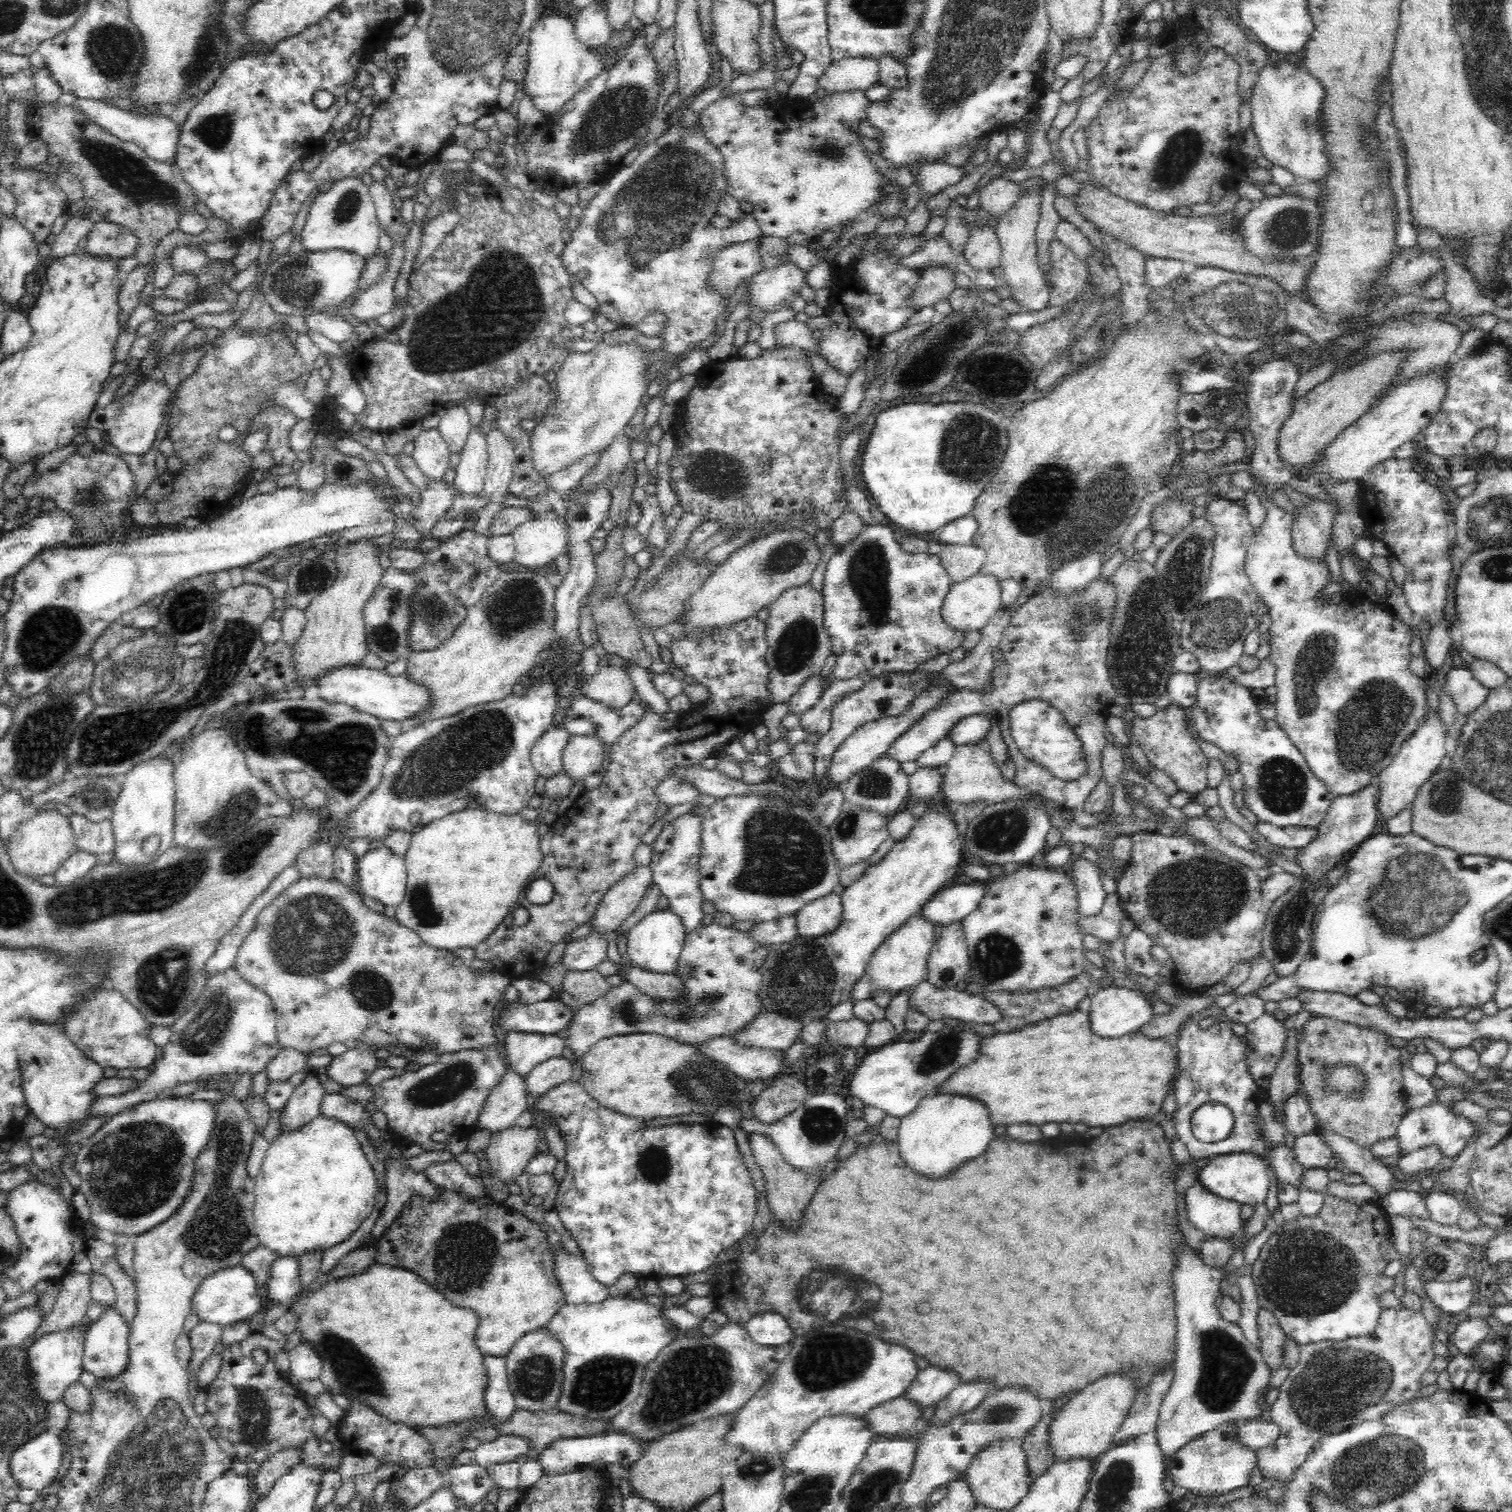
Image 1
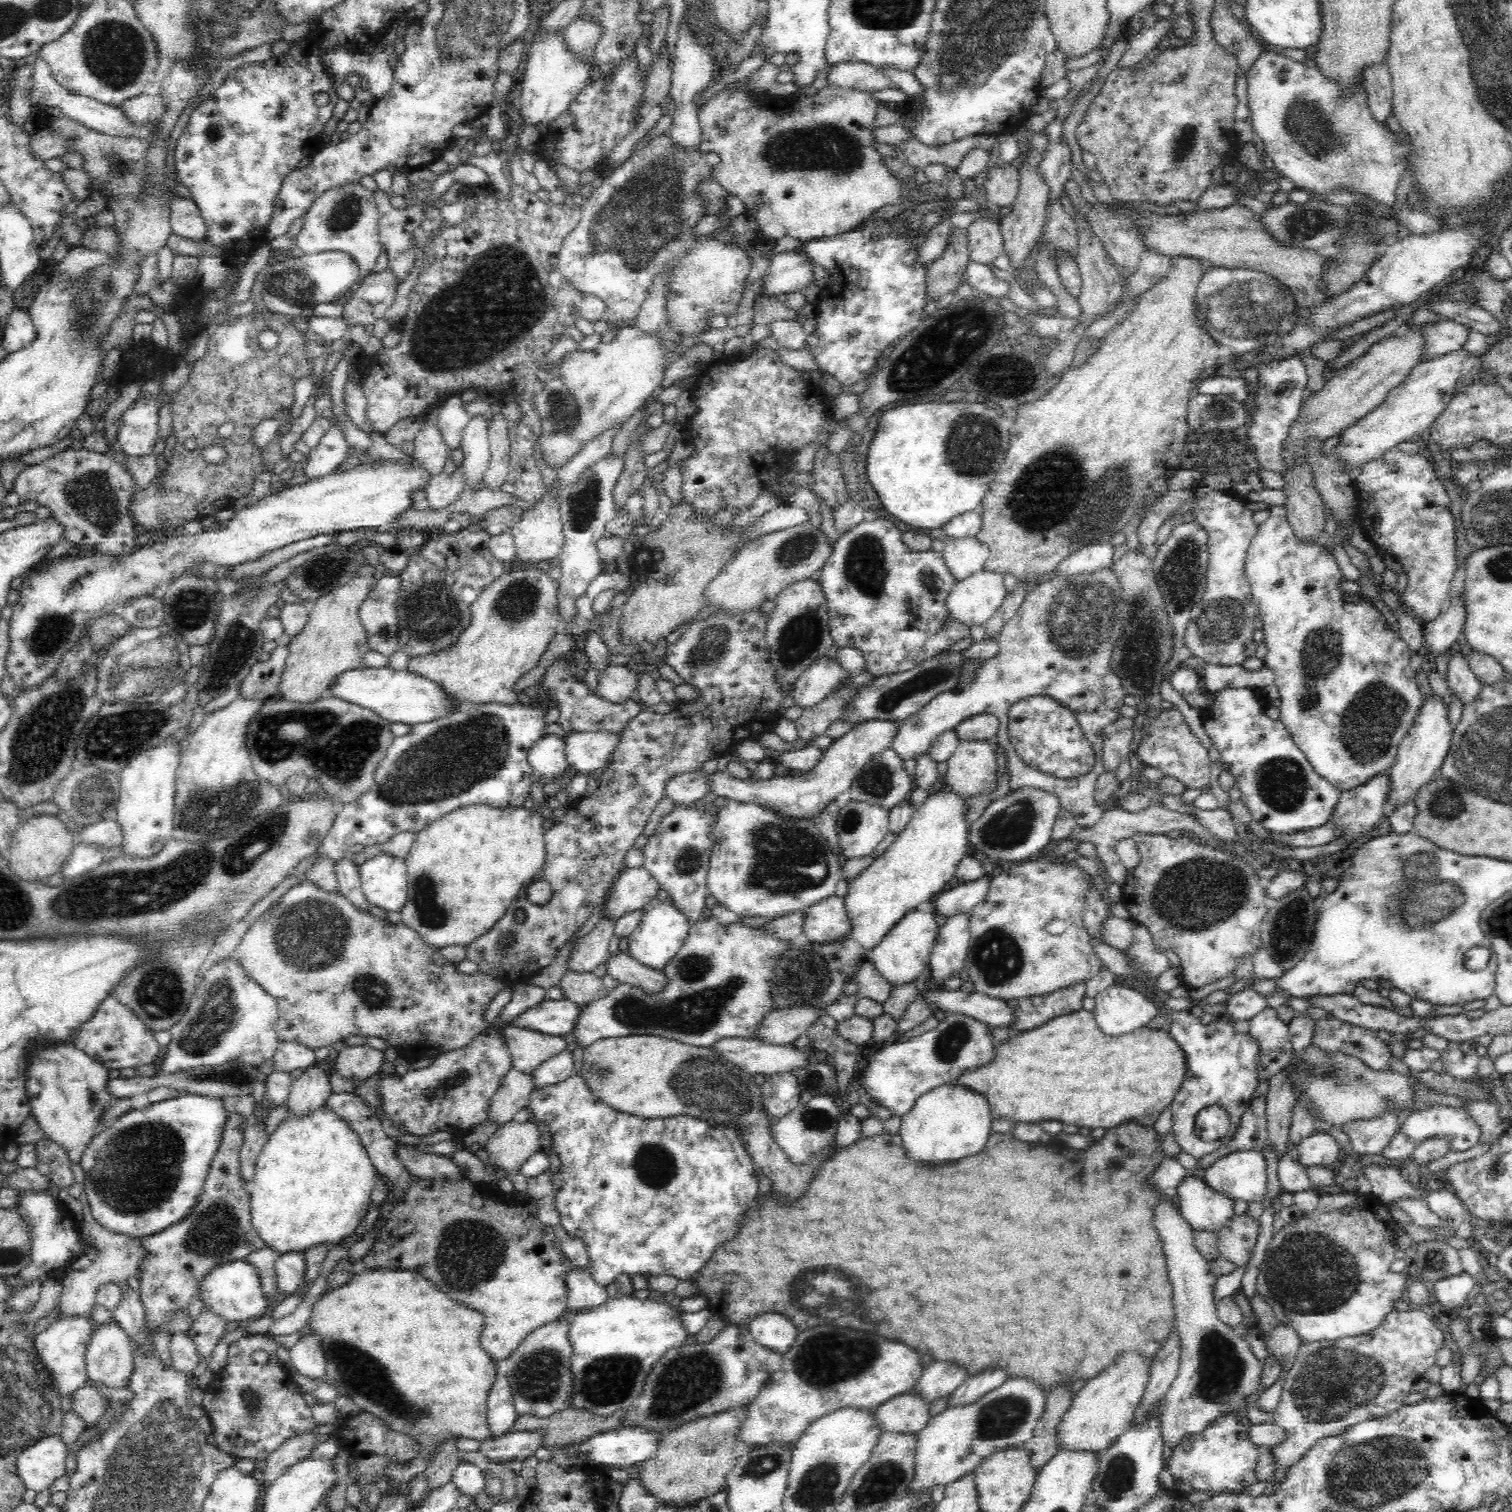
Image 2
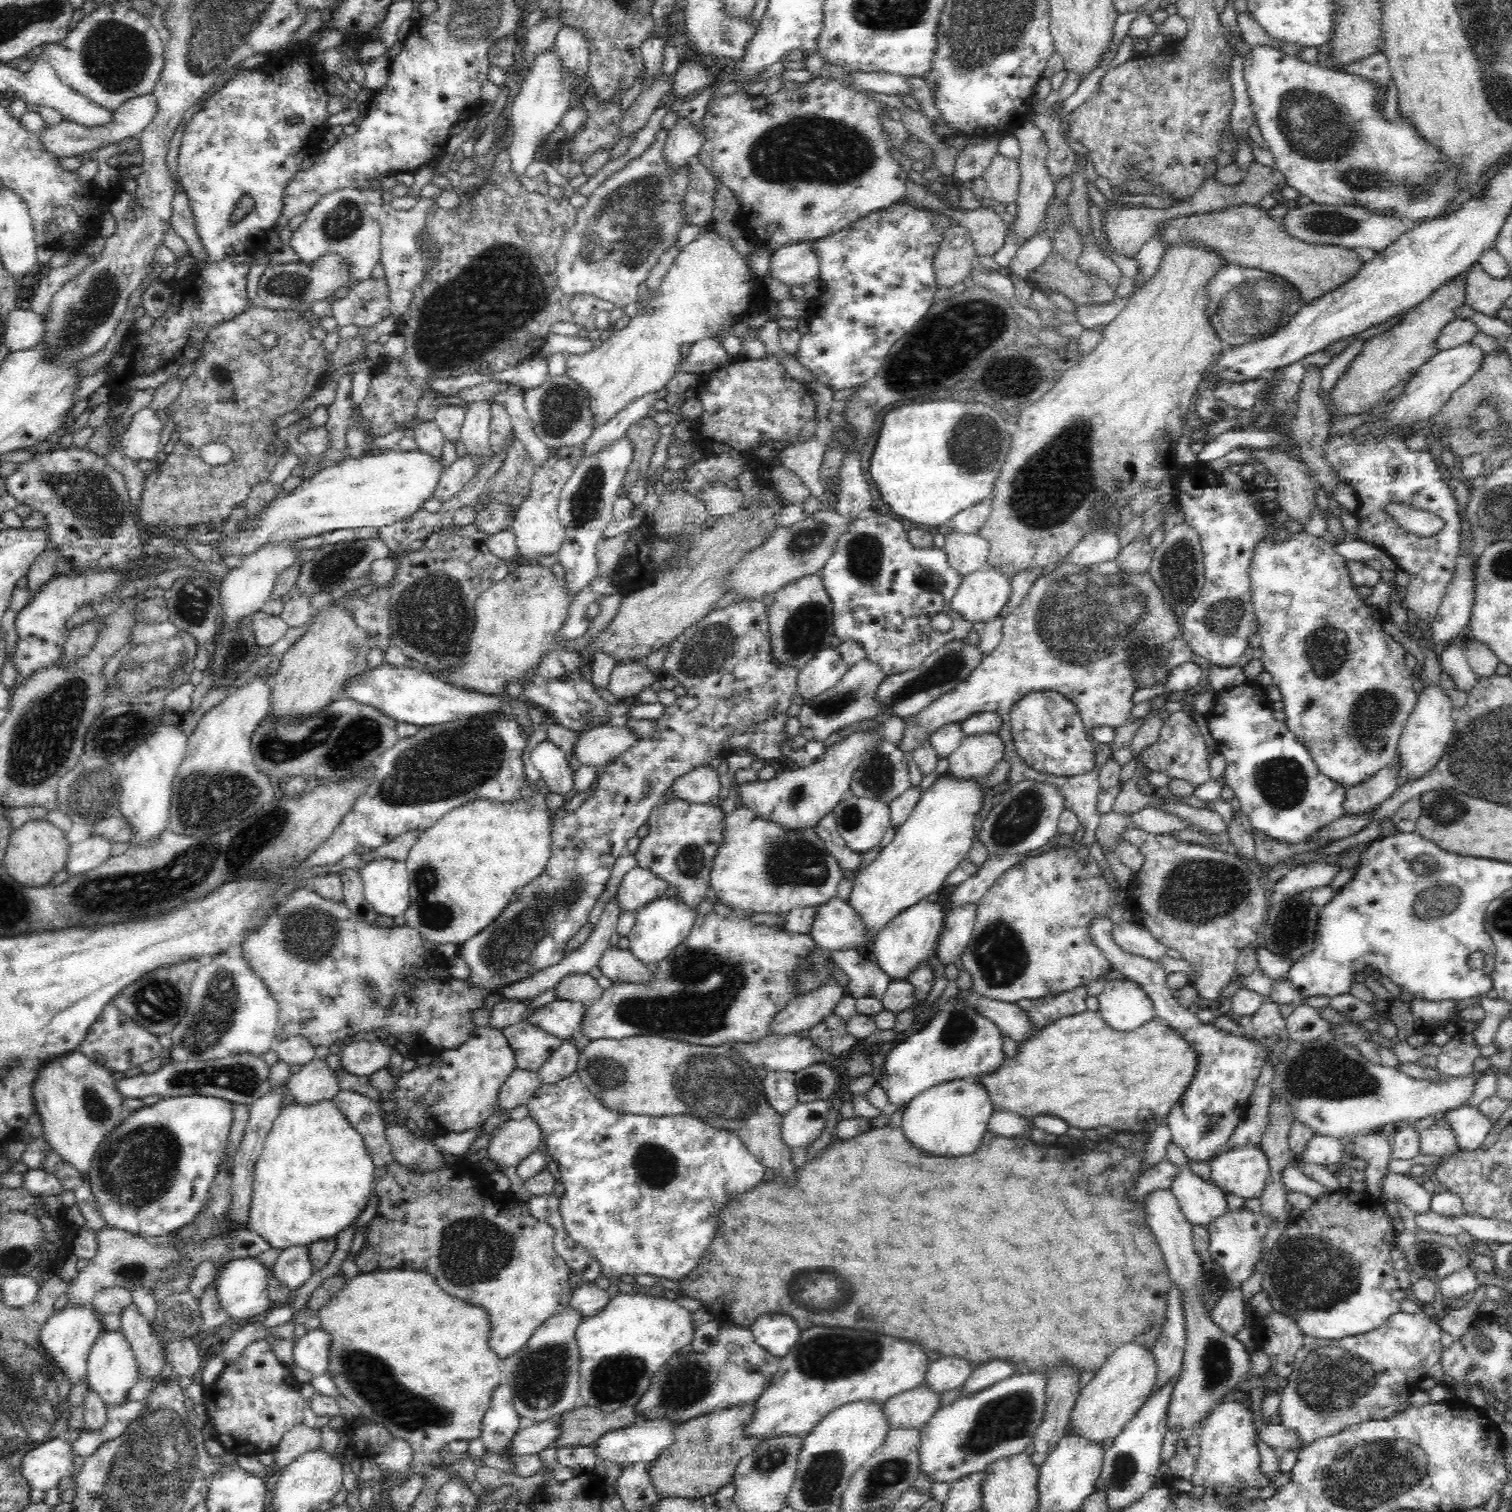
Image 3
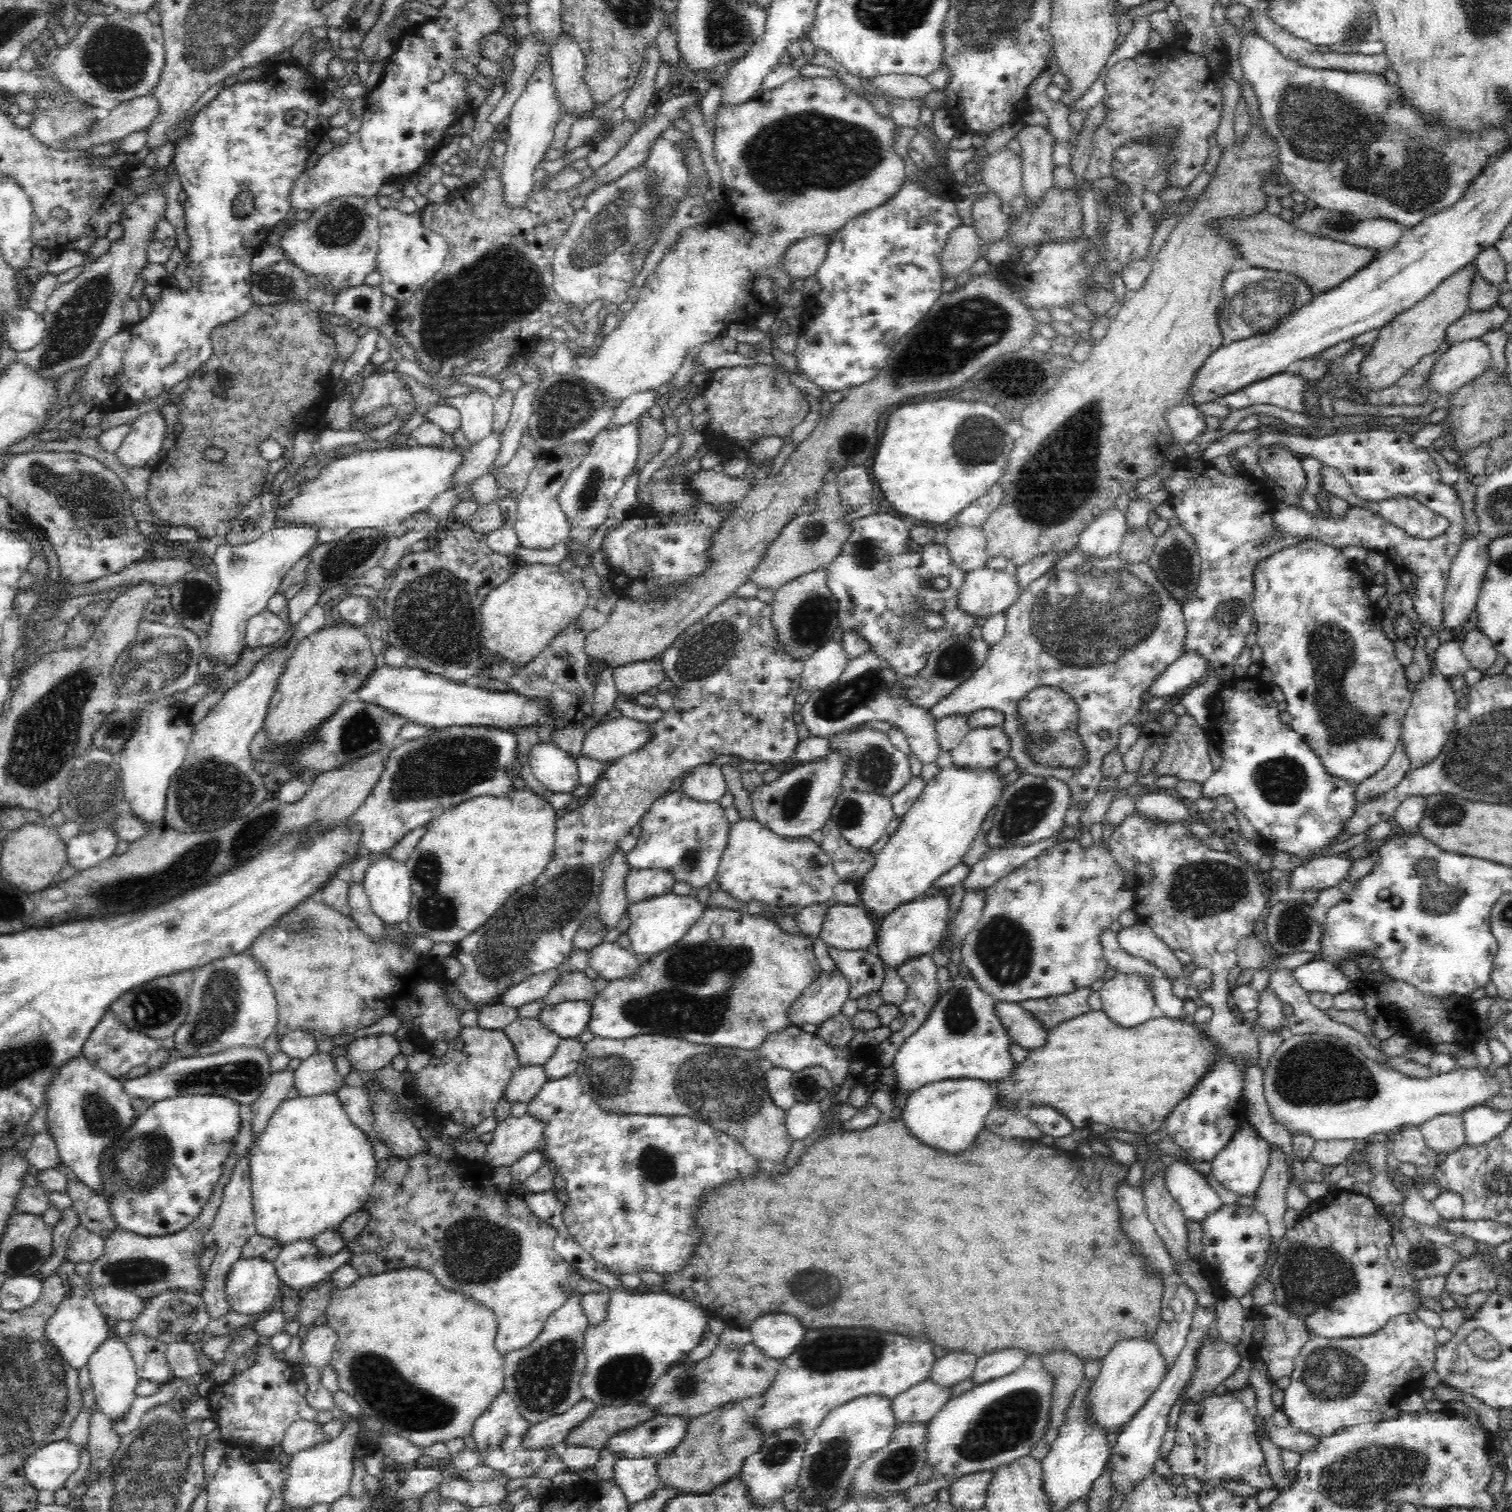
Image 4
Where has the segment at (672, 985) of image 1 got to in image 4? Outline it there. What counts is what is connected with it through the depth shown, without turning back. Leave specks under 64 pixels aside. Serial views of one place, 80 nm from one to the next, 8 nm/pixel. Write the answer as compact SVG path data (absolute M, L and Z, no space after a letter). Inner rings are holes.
M604 941L589 956L589 966L608 981L634 976L639 971L639 959L634 952L621 948L616 942Z

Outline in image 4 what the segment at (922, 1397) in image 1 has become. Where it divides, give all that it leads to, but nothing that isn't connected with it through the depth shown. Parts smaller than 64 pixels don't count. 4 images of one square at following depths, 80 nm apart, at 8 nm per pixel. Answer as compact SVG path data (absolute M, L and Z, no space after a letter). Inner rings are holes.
M966 1352L946 1354L932 1366L928 1378L932 1379L936 1385L952 1388L955 1384L971 1378L977 1364L976 1360L978 1358L974 1354L966 1354Z

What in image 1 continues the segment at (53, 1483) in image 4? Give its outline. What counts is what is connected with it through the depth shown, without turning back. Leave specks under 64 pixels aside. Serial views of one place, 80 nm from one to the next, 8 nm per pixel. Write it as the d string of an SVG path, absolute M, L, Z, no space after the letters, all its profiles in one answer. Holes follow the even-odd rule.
M42 1432L12 1452L11 1475L20 1488L41 1491L56 1476L62 1452L57 1432Z

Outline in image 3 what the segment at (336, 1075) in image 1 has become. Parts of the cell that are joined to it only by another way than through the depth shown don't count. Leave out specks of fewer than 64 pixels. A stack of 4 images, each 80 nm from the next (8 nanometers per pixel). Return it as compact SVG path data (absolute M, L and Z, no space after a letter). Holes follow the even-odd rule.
M352 1041L341 1047L340 1068L354 1076L370 1076L388 1067L390 1055L395 1048L382 1041Z

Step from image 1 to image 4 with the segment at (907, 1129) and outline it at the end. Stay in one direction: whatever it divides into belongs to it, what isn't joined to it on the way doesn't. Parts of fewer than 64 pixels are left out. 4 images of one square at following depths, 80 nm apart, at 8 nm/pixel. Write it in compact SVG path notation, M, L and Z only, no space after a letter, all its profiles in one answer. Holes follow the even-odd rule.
M978 1079L934 1081L907 1096L900 1120L914 1136L920 1136L924 1144L946 1152L964 1152L976 1134L985 1128L985 1120L996 1105L995 1084Z

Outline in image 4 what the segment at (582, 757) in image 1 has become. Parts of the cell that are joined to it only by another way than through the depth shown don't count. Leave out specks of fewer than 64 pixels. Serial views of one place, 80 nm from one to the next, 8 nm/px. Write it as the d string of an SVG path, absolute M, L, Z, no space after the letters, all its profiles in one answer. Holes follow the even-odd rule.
M621 716L591 729L583 740L580 755L601 763L615 761L644 747L650 736L652 728L647 722Z

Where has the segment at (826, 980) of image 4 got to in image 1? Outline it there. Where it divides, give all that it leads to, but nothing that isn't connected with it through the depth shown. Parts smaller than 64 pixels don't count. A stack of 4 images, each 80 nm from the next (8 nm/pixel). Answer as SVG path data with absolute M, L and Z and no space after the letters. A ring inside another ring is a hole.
M762 1012L742 1031L728 1037L738 1045L785 1051L796 1042L802 1025L798 1019Z

